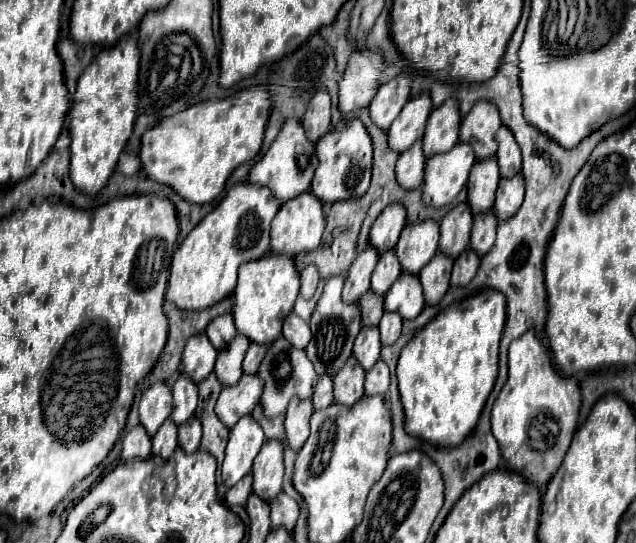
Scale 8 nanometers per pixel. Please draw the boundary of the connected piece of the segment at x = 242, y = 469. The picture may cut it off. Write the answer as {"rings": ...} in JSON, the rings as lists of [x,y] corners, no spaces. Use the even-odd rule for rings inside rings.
{"rings":[[[244,416],[230,430],[226,458],[222,464],[222,480],[230,488],[252,470],[252,462],[264,444],[264,432],[252,416]]]}

